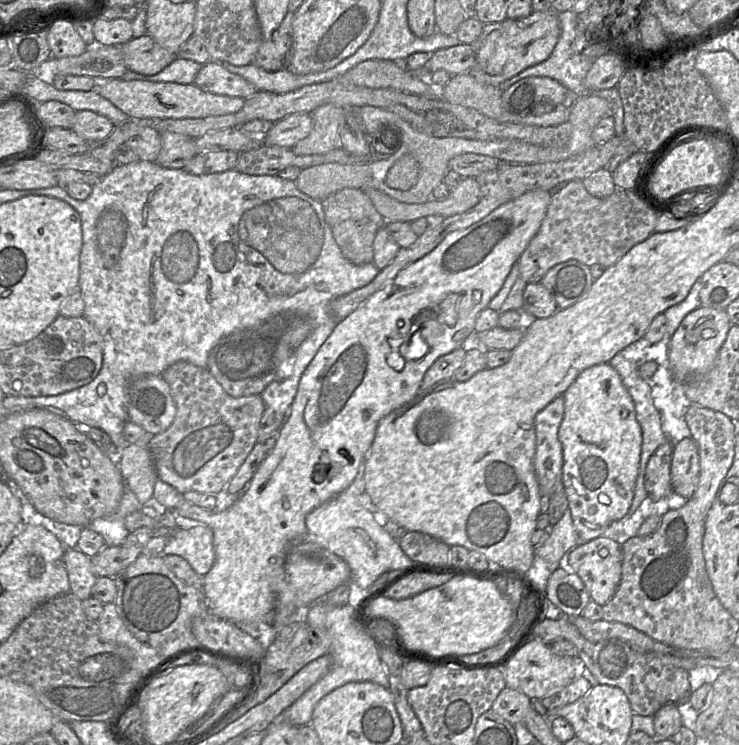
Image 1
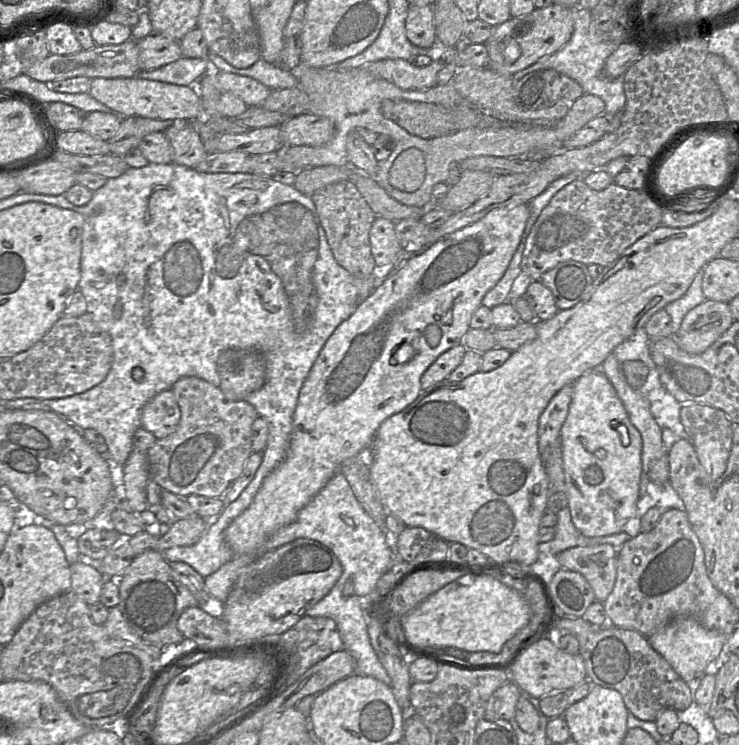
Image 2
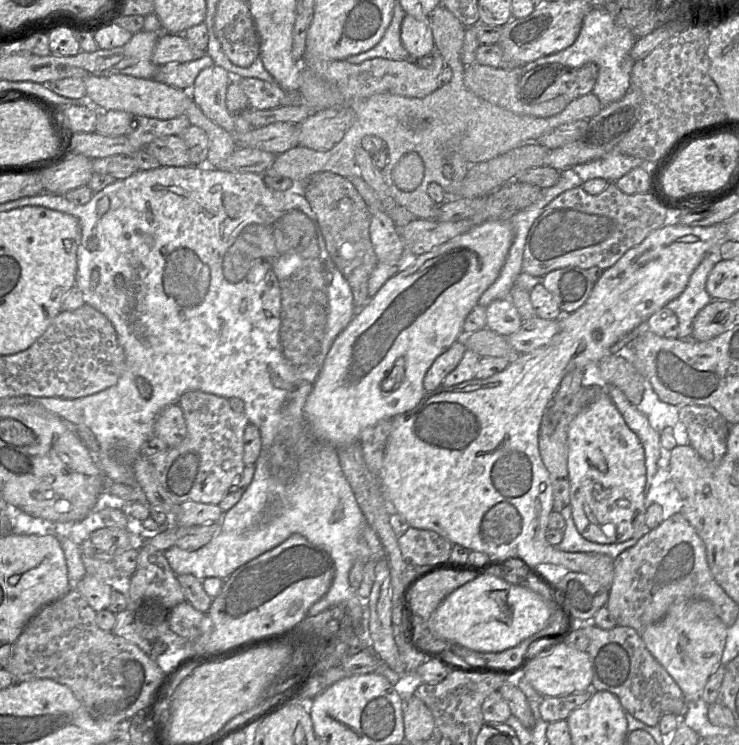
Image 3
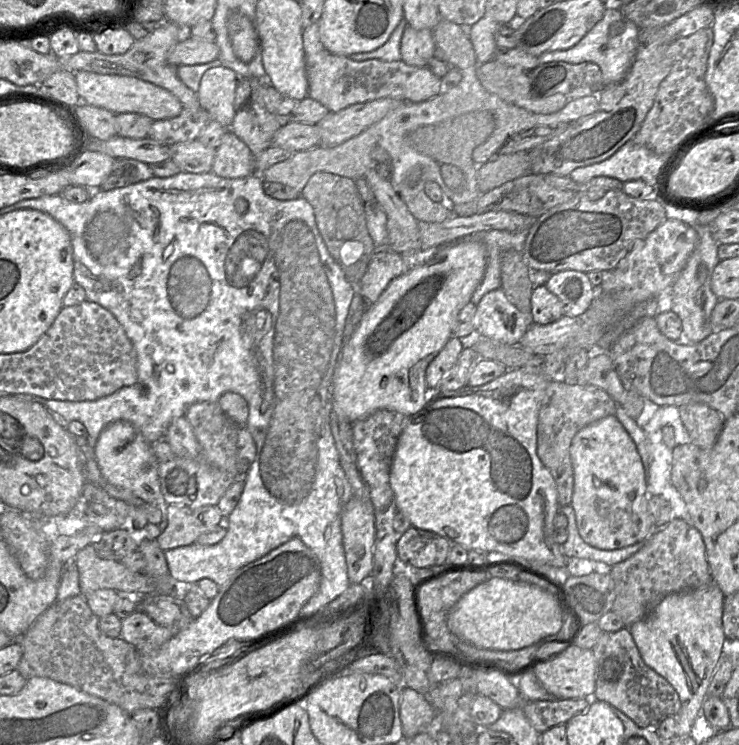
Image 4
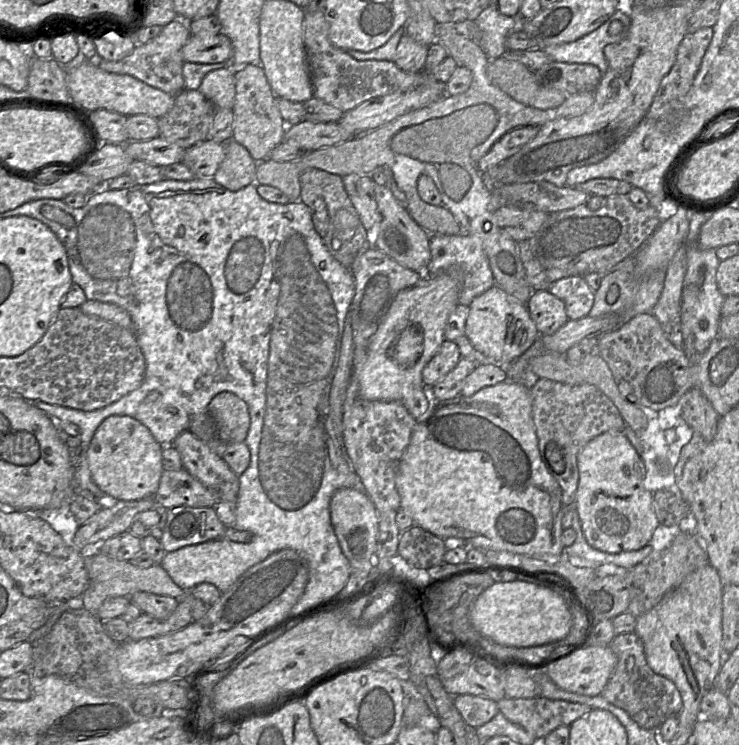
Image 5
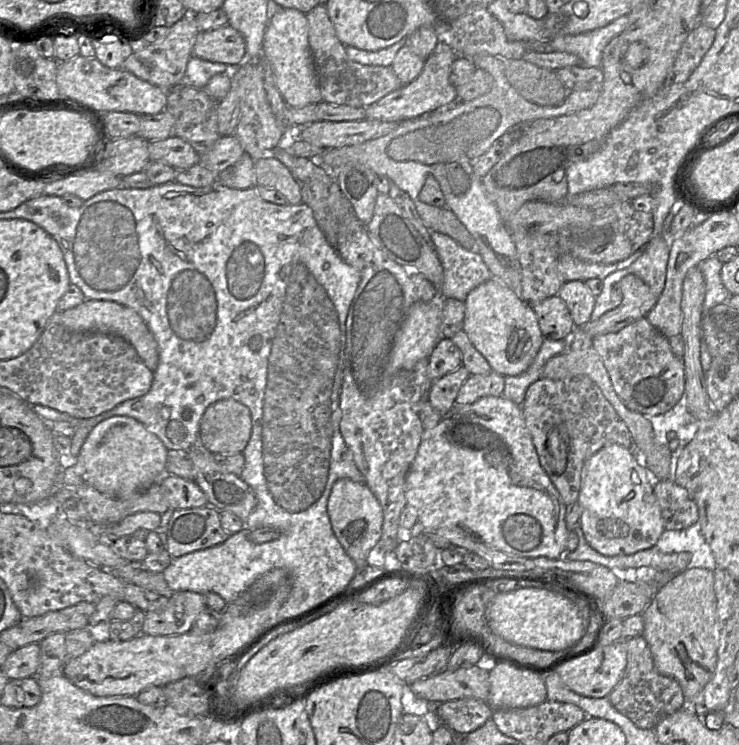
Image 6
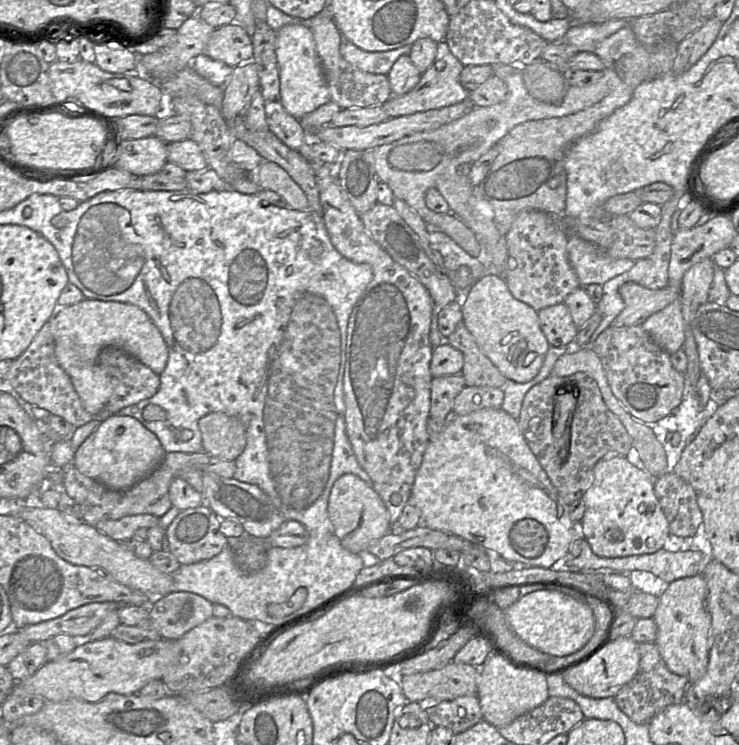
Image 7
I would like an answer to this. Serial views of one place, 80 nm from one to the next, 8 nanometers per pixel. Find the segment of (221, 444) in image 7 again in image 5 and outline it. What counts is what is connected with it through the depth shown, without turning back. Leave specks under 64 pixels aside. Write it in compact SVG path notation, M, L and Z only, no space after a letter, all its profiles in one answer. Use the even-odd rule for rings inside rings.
M221 392L209 403L219 437L227 444L244 442L249 428L250 415L247 403L230 392Z

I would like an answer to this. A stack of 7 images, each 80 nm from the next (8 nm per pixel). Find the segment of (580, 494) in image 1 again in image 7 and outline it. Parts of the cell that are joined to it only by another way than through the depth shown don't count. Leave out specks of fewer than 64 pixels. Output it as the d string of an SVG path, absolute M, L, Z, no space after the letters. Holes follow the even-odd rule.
M614 455L606 456L601 459L594 467L593 482L581 499L584 501L586 509L583 518L578 525L578 535L582 535L588 541L592 551L597 556L606 558L627 557L633 555L651 554L663 549L665 541L670 535L669 523L656 497L654 481L644 471L631 464L627 457Z

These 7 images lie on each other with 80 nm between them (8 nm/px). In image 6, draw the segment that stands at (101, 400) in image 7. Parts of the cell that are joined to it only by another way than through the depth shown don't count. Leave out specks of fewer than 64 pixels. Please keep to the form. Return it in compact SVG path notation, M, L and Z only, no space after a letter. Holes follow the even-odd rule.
M87 300L78 306L61 312L64 326L73 331L100 332L117 335L130 343L137 351L144 364L154 372L158 367L158 344L142 317L132 308L114 301Z

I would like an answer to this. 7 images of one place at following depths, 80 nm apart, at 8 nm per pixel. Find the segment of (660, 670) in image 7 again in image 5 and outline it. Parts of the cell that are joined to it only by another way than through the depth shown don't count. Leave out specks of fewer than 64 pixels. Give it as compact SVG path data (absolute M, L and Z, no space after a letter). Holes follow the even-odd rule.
M634 632L617 634L609 646L617 657L617 663L600 695L609 703L624 710L632 720L644 729L658 729L667 718L678 716L682 709L680 692L671 680L656 674L649 667L641 639Z

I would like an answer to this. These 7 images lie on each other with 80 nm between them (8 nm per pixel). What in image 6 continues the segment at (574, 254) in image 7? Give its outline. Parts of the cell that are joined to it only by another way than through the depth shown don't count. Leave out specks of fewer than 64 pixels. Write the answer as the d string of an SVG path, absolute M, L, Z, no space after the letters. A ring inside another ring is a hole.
M645 246L622 261L609 264L588 263L562 254L559 256L558 270L564 282L574 280L584 282L592 278L604 280L609 274L629 267L642 255L644 248Z

